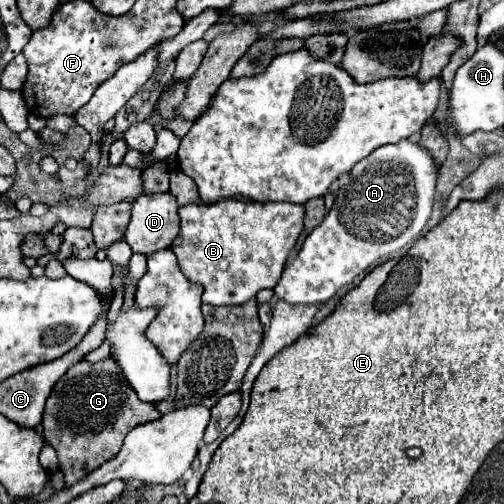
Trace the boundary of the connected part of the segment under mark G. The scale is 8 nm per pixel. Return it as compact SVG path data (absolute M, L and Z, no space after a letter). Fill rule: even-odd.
M105 358L97 364L81 360L59 380L53 388L43 416L45 440L51 444L59 456L59 470L65 474L65 486L73 486L85 478L91 470L99 468L107 460L115 458L123 446L127 432L139 424L157 420L161 414L153 404L141 402L127 380L121 376L121 370L111 358Z

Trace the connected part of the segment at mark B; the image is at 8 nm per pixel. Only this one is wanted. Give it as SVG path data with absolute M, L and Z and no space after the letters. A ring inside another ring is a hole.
M221 200L215 204L187 204L179 208L181 228L169 250L179 260L181 272L193 280L203 284L203 302L213 306L235 306L243 304L257 296L263 288L273 288L281 276L281 268L285 266L289 252L297 244L297 238L303 230L303 206L297 204L261 204L261 202L245 202L245 200Z

